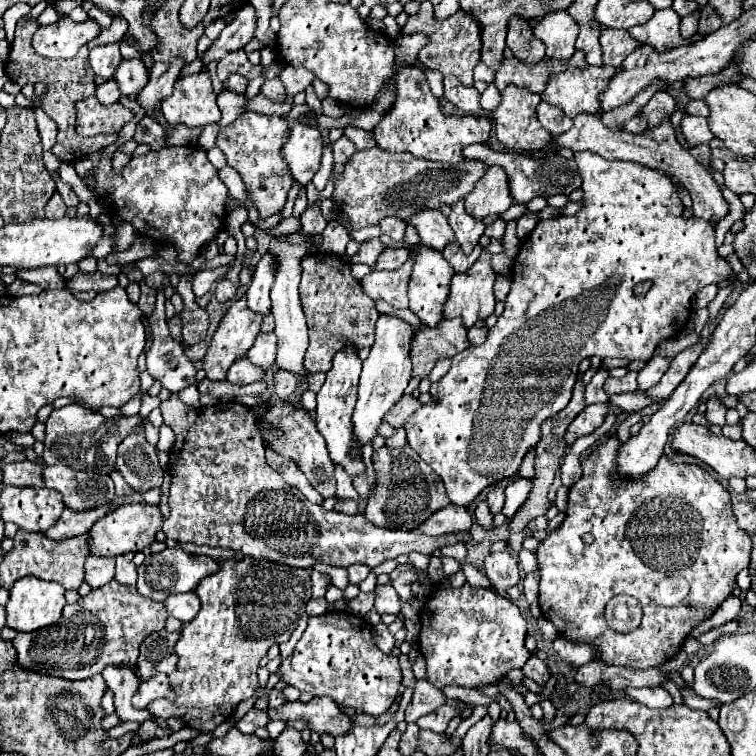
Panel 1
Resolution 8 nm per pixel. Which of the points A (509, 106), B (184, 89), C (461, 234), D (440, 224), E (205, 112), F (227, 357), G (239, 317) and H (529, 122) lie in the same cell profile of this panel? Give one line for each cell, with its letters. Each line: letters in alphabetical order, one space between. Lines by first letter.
A H
B E
C
D
F G

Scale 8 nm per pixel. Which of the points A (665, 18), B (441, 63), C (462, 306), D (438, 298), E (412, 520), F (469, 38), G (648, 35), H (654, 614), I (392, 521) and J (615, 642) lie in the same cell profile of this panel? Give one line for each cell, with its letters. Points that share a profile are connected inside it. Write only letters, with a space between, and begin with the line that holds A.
A G
B F
C
D
E I
H J

